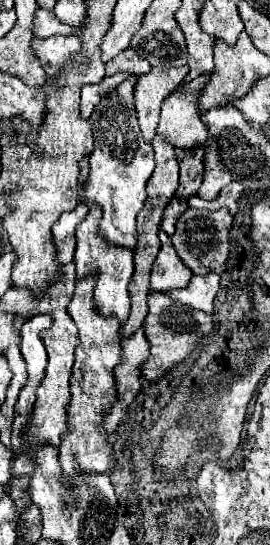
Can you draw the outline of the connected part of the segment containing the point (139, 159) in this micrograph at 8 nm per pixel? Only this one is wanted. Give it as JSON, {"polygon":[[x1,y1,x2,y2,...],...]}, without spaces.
{"polygon":[[130,77,120,83,96,105,94,113,90,115,90,125,94,129,94,153,90,159,88,179,82,187,82,197,90,203,96,203,102,211,98,235,108,245,126,247,130,251,134,251,138,243,136,215,144,209,148,199,146,183,154,171,154,151,140,133,132,103,132,89,136,79,138,77]]}

